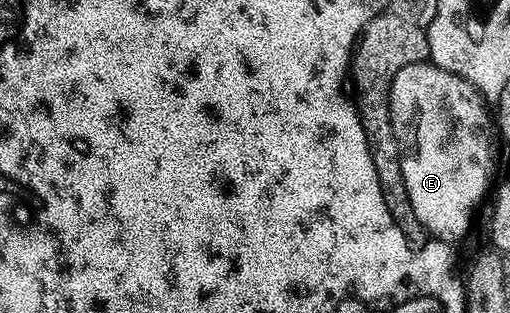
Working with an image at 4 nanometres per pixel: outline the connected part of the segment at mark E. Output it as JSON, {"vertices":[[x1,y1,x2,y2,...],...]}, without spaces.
{"vertices":[[412,62,392,78,392,90,390,91,390,121,394,127,394,133,398,139,398,150,402,154,402,181,408,190,408,202,412,202,412,210,416,218,421,222,422,227,426,229,435,241,450,242,446,240,458,240,470,228,470,223,474,220,474,207,486,196,486,191,490,188,490,175,494,172,494,148,490,145,490,128,492,132,492,112,488,109,487,101,482,95,462,77,454,73,448,73,440,69,431,62]]}

